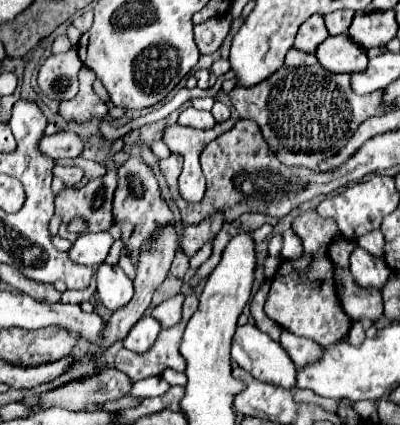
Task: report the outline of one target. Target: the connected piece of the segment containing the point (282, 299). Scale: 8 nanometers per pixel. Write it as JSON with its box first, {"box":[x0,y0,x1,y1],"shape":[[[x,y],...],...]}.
{"box":[265,211,351,345],"shape":[[[307,211],[293,221],[293,231],[297,231],[297,235],[303,239],[303,257],[299,261],[303,275],[295,275],[295,261],[283,261],[273,277],[265,313],[283,329],[295,335],[315,339],[321,345],[333,345],[341,341],[351,327],[351,319],[345,315],[343,307],[337,301],[333,263],[327,257],[327,247],[339,233],[337,225],[333,219],[323,219],[315,211]]]}

